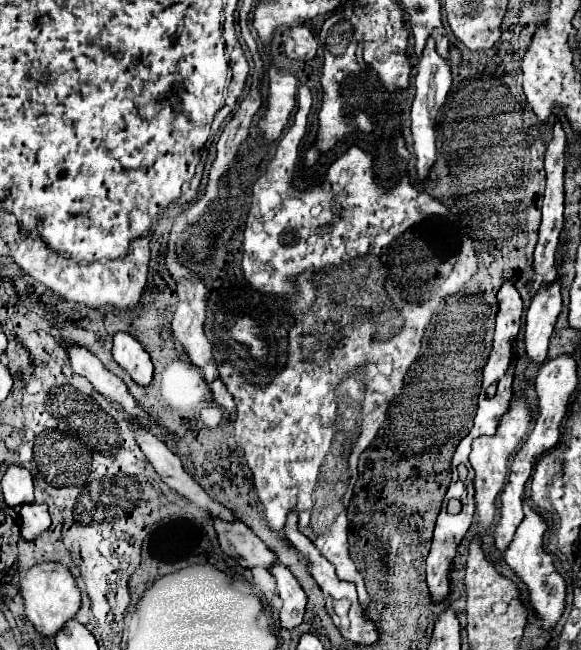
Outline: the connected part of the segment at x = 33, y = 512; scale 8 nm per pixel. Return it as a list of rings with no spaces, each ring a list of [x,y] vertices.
[[[27,503],[21,507],[21,537],[25,541],[37,539],[43,531],[47,531],[51,525],[51,517],[47,511],[47,505]]]

